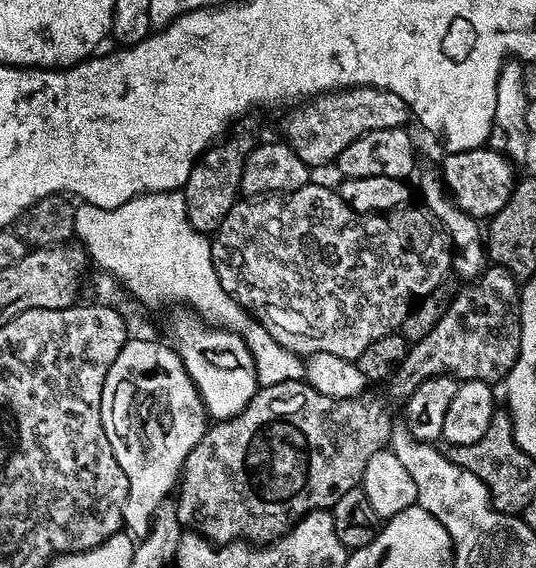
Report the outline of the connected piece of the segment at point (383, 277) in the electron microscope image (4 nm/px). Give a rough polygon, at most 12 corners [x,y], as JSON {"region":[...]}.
{"region":[[236,201],[211,241],[256,321],[358,362],[448,280],[425,207]]}

